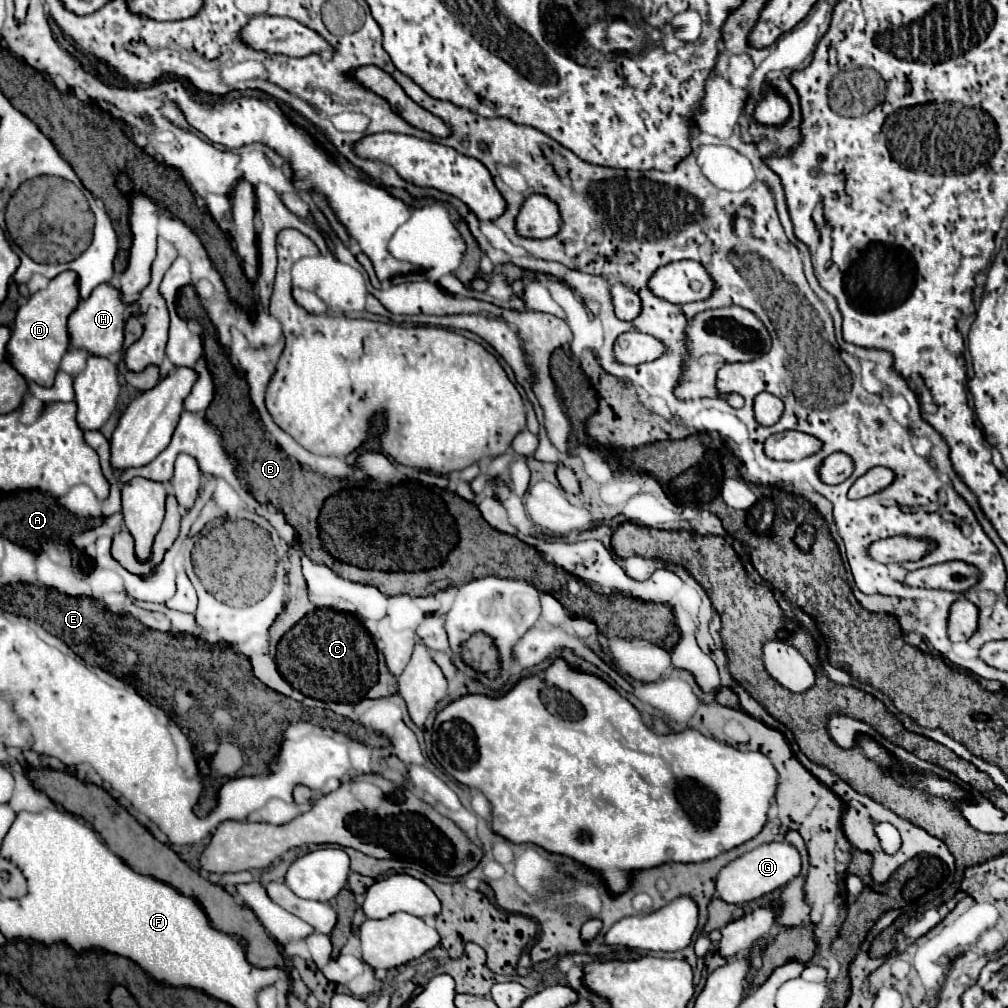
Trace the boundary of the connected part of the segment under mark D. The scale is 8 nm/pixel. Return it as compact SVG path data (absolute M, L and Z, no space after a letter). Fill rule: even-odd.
M64 271L54 277L46 289L36 291L28 299L28 303L18 309L12 327L12 339L8 341L6 359L12 359L12 367L16 367L16 371L20 371L24 379L34 381L42 387L52 387L56 371L60 367L60 359L70 347L66 323L68 315L76 309L78 301L78 275L74 271Z

